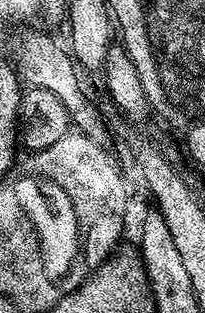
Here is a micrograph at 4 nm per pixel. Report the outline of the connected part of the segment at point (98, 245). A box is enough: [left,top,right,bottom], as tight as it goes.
[26,130,121,267]

